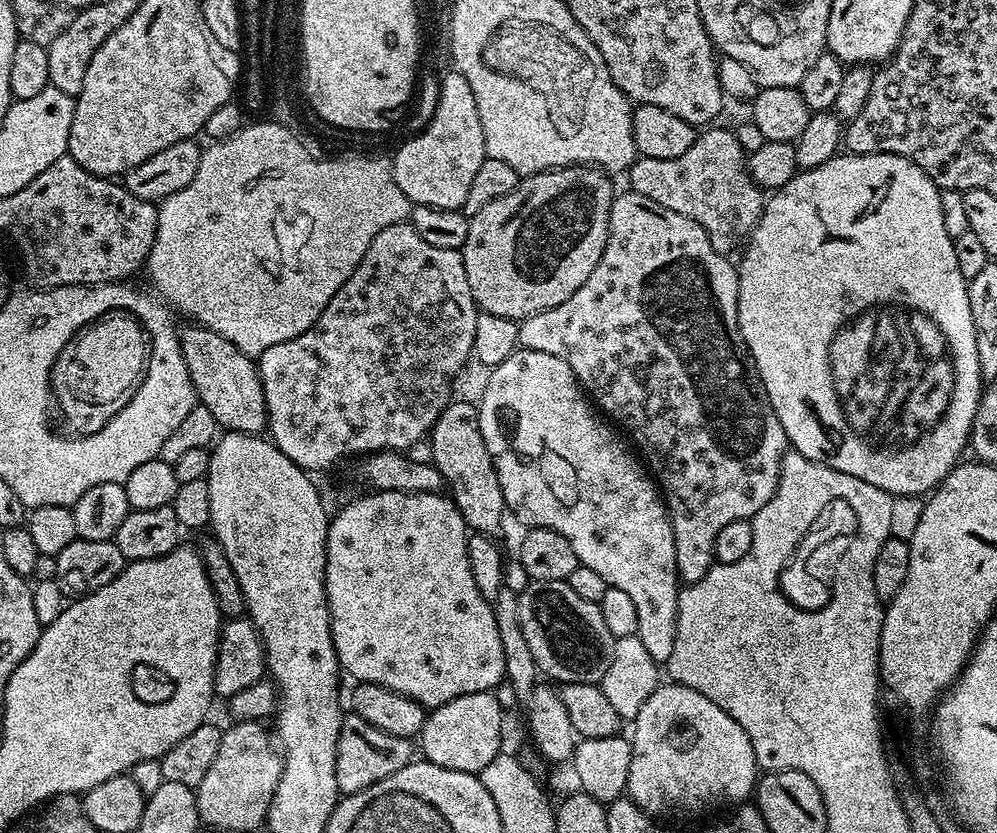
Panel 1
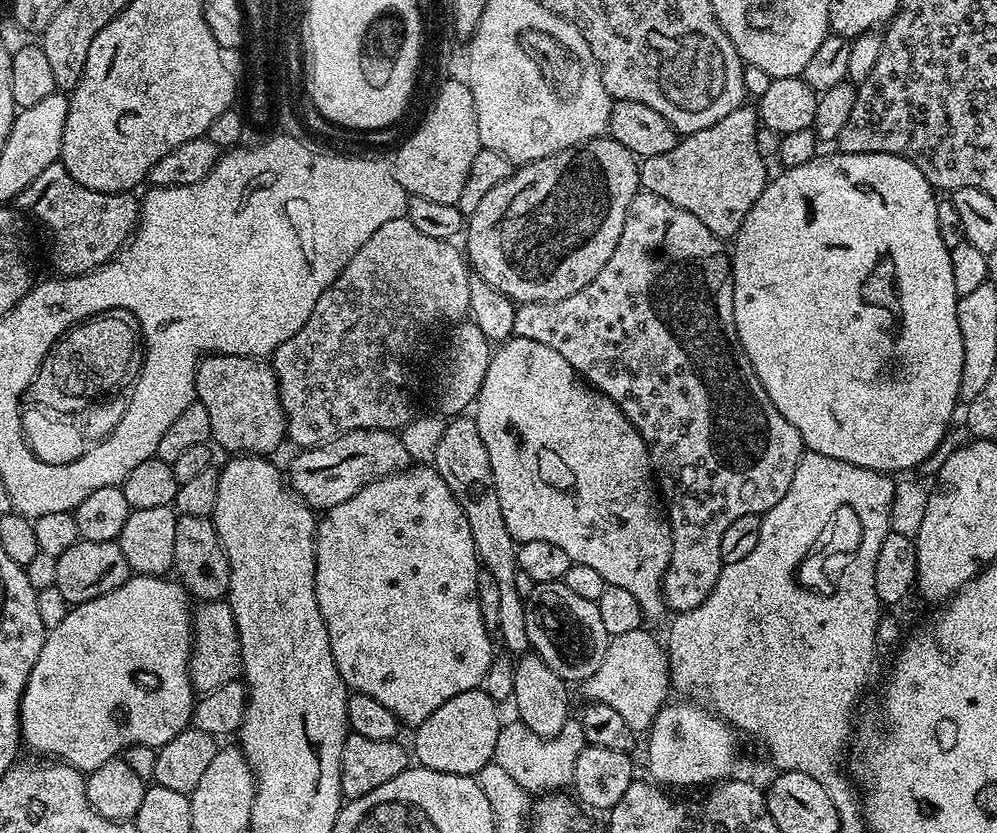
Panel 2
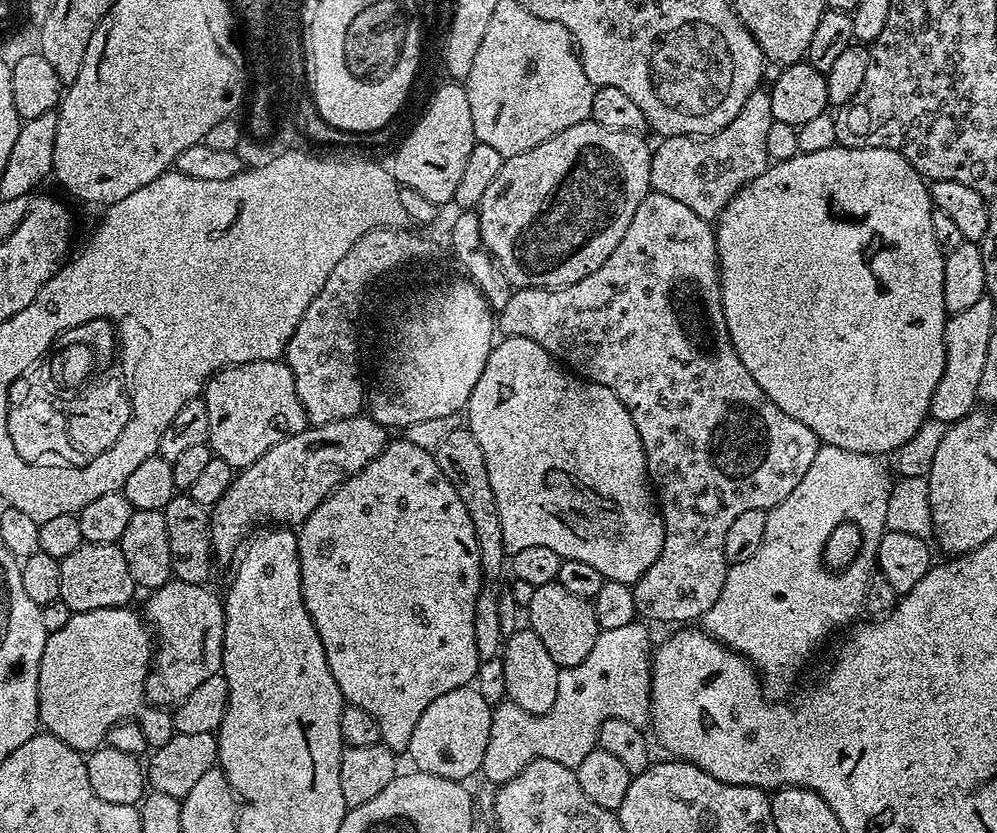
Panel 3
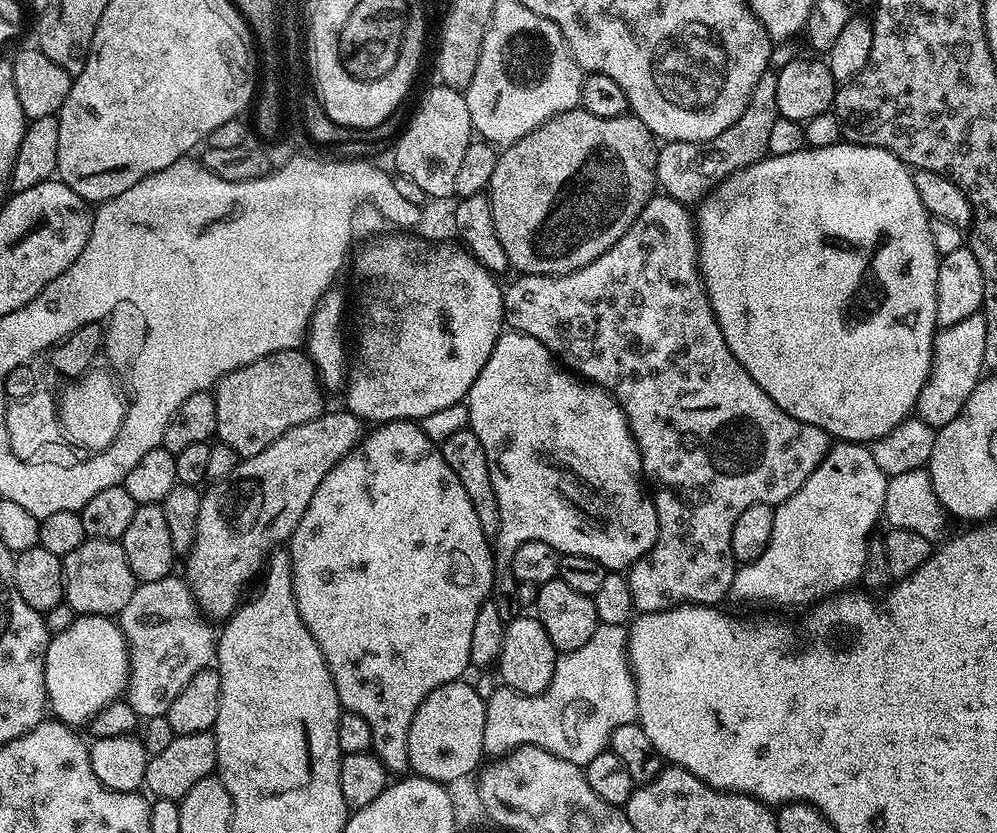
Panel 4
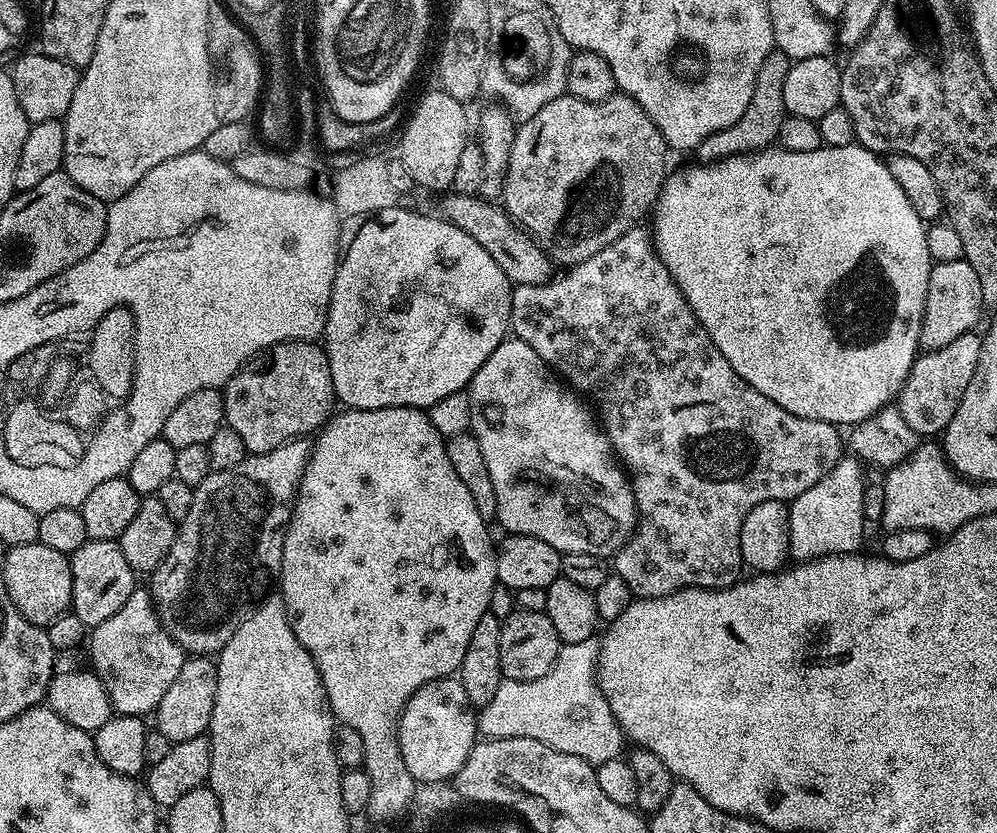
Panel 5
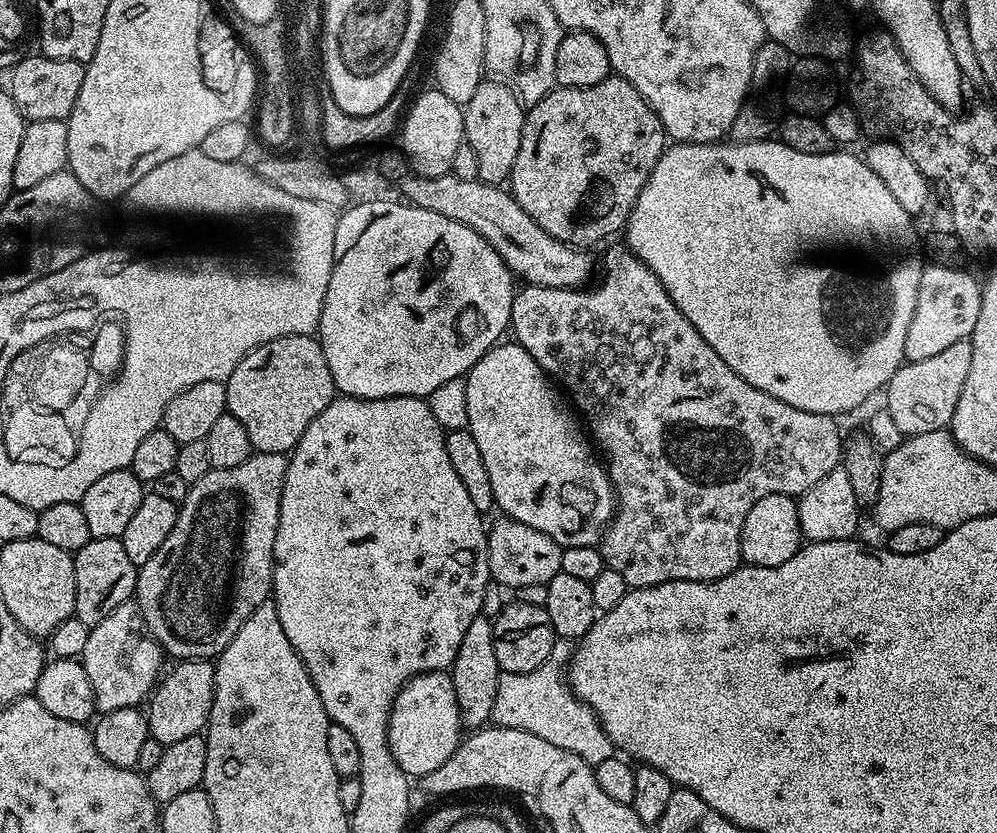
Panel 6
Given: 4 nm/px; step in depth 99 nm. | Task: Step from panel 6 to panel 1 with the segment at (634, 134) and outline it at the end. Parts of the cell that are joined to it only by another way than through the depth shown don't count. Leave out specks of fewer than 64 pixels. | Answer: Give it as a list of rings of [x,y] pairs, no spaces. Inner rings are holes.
[[[574,164],[567,168],[551,168],[545,172],[536,172],[533,176],[523,177],[520,184],[514,190],[510,190],[510,194],[502,194],[502,198],[494,198],[494,202],[482,206],[482,210],[478,210],[478,214],[471,216],[462,251],[466,266],[466,278],[470,282],[470,294],[474,298],[477,309],[494,314],[498,318],[519,322],[525,320],[530,314],[538,314],[542,310],[562,306],[562,302],[566,302],[566,298],[570,298],[570,294],[574,294],[574,290],[578,290],[578,286],[582,286],[582,282],[586,282],[586,278],[590,278],[594,266],[598,266],[598,258],[602,258],[602,250],[606,250],[608,222],[614,195],[614,189],[608,180],[611,180],[609,173],[605,172],[603,168],[587,164]]]

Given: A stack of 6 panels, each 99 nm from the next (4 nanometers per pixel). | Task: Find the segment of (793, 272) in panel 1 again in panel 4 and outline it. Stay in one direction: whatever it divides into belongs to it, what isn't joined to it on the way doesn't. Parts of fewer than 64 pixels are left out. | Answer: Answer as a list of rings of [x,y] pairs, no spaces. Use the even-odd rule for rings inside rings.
[[[841,142],[825,148],[805,146],[800,152],[767,155],[763,160],[747,164],[716,185],[694,212],[694,232],[698,237],[700,279],[708,292],[708,301],[716,315],[722,338],[730,346],[730,354],[742,362],[746,374],[794,418],[810,422],[829,437],[850,444],[868,444],[892,431],[913,415],[918,394],[932,369],[932,340],[936,337],[936,283],[940,257],[930,238],[930,217],[918,198],[914,178],[907,164],[894,154],[865,144]]]

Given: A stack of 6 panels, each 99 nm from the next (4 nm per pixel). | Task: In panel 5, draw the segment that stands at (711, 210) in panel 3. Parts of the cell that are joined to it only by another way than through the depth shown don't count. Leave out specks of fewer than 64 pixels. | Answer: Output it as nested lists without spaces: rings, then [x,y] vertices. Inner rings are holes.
[[[774,50],[766,54],[766,62],[762,62],[758,70],[758,78],[754,78],[754,94],[750,98],[750,106],[734,122],[734,126],[726,126],[726,130],[718,130],[718,134],[710,134],[699,146],[699,155],[708,162],[724,159],[725,156],[739,156],[745,152],[759,152],[773,147],[779,141],[782,122],[785,118],[784,99],[782,98],[782,86],[786,86],[786,74],[790,74],[790,66],[793,60],[786,54]]]

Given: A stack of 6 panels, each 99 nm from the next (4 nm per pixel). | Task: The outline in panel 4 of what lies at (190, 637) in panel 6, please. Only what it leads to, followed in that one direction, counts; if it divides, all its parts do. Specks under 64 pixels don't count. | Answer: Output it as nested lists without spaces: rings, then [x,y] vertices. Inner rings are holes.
[[[325,411],[310,422],[302,422],[302,426],[294,426],[294,430],[286,430],[286,434],[270,442],[270,446],[266,446],[262,454],[243,457],[230,475],[209,483],[203,489],[196,533],[192,547],[186,553],[188,561],[184,564],[182,576],[196,600],[197,608],[209,621],[224,622],[236,613],[236,609],[245,599],[244,591],[247,590],[248,583],[265,571],[272,553],[292,539],[294,530],[302,514],[306,514],[306,506],[310,506],[310,498],[314,498],[314,490],[318,490],[322,478],[326,478],[326,474],[330,474],[338,461],[360,443],[360,428],[362,422],[353,412]]]

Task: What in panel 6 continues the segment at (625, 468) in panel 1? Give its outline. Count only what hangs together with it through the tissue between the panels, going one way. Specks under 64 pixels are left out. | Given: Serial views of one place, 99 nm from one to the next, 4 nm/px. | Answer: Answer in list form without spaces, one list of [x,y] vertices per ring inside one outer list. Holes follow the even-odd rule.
[[[497,343],[496,347],[491,348],[468,371],[464,380],[467,429],[474,434],[482,462],[486,462],[486,474],[490,474],[490,486],[494,489],[495,507],[501,508],[504,511],[501,513],[507,519],[522,522],[522,526],[534,526],[534,530],[542,530],[542,534],[554,538],[554,542],[564,548],[595,548],[603,541],[604,532],[616,510],[616,491],[612,489],[608,469],[598,459],[581,421],[574,415],[548,373],[538,366],[538,362],[534,362],[534,358],[530,358],[521,344],[504,343]]]

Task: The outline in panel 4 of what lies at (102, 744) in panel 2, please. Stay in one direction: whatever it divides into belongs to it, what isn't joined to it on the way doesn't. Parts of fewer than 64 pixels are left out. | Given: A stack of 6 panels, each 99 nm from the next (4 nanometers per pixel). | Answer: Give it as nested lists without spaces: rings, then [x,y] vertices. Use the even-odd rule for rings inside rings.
[[[77,615],[76,621],[62,630],[62,634],[49,639],[44,659],[44,677],[51,715],[61,724],[87,725],[98,710],[105,708],[112,700],[121,699],[128,686],[128,644],[120,632],[119,623],[111,616]]]

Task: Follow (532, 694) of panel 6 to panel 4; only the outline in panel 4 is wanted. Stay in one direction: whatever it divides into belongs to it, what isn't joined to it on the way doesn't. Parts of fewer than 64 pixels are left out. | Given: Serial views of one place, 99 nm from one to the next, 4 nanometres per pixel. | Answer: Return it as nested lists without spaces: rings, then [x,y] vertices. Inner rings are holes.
[[[597,623],[594,634],[590,634],[589,640],[582,646],[578,646],[578,650],[570,650],[563,654],[557,655],[556,665],[554,666],[554,674],[550,686],[546,686],[546,690],[542,690],[533,696],[523,696],[521,692],[516,692],[507,686],[499,686],[492,693],[487,693],[484,709],[486,710],[486,730],[482,730],[482,746],[485,753],[489,757],[499,758],[505,756],[508,752],[513,752],[516,748],[522,747],[523,744],[533,744],[542,750],[546,750],[550,754],[554,754],[558,758],[566,758],[566,762],[574,762],[578,765],[586,765],[594,762],[594,758],[598,758],[598,754],[609,751],[612,743],[612,735],[620,726],[626,726],[636,720],[636,684],[632,680],[632,669],[628,667],[628,628],[625,626],[610,626],[609,624]],[[564,712],[568,715],[568,728],[572,731],[572,736],[564,736]]]

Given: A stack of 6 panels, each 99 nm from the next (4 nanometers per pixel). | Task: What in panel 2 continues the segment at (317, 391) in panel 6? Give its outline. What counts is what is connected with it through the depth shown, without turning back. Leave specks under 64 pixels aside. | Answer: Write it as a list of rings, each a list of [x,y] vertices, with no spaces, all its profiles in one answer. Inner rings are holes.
[[[209,354],[196,368],[196,400],[210,413],[210,430],[217,449],[225,448],[228,454],[268,456],[286,440],[286,418],[280,401],[276,372],[267,359],[238,354]]]

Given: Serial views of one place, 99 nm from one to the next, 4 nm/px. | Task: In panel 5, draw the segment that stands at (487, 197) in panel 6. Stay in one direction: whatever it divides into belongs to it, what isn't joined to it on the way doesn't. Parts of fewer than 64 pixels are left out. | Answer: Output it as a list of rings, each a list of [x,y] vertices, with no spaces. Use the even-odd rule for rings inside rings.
[[[448,194],[443,197],[443,200],[443,219],[466,230],[466,234],[470,234],[470,238],[474,238],[474,242],[478,242],[478,246],[482,246],[482,250],[486,250],[486,254],[490,254],[490,258],[494,258],[498,266],[502,266],[502,270],[513,285],[544,284],[552,279],[553,261],[548,259],[548,256],[537,247],[535,241],[522,228],[513,223],[503,207],[476,196]]]

